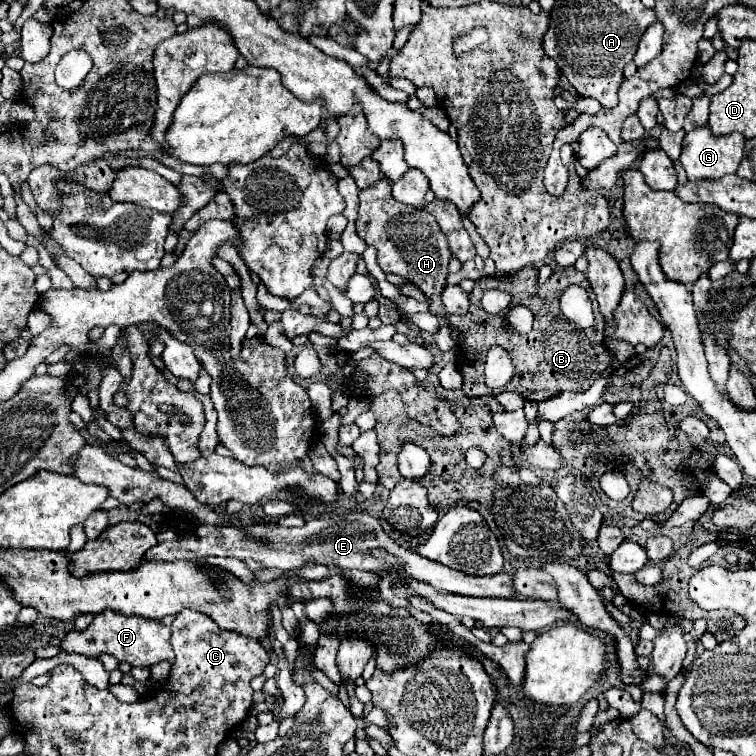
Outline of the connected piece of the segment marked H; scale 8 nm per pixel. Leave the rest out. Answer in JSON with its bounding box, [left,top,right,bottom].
[356,179,450,325]

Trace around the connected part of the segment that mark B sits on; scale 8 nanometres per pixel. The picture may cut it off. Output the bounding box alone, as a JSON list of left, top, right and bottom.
[492,267,610,401]

